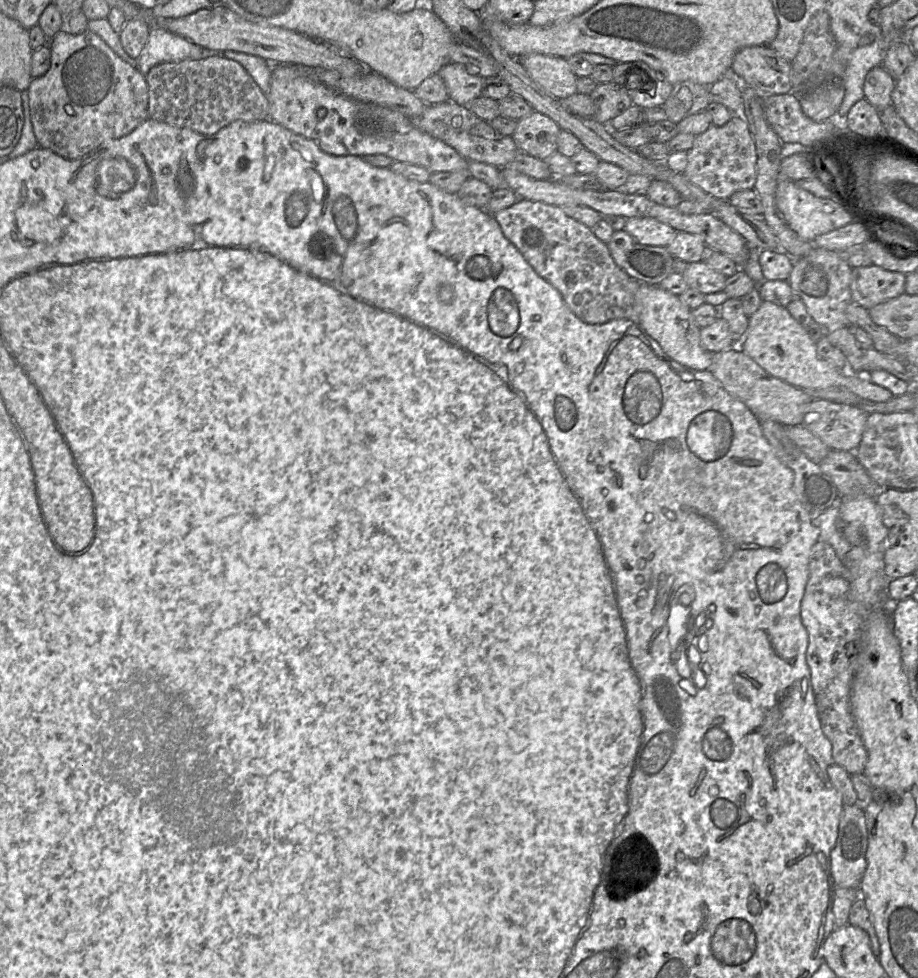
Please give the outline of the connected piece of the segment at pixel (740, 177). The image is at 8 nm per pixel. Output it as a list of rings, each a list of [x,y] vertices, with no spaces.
[[[733,115],[725,125],[711,125],[705,132],[695,136],[683,172],[687,179],[705,192],[724,200],[738,190],[754,188],[757,153],[749,126],[742,115]]]

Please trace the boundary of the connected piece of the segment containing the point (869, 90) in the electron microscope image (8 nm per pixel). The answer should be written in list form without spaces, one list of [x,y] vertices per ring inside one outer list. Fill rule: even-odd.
[[[880,65],[872,68],[866,75],[863,85],[864,98],[877,110],[892,104],[891,94],[896,80]]]

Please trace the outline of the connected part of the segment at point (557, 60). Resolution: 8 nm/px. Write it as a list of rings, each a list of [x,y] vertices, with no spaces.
[[[532,53],[518,58],[531,79],[545,92],[556,99],[564,99],[577,93],[577,76],[572,72],[567,59],[545,54]]]

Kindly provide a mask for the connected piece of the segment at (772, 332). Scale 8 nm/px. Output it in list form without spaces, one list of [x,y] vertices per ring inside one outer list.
[[[762,301],[759,309],[749,317],[749,326],[738,347],[770,375],[803,390],[845,387],[859,397],[874,402],[885,402],[894,396],[887,388],[871,382],[866,375],[839,370],[820,358],[817,354],[816,344],[809,336],[808,331],[794,319],[786,307],[770,301]]]

